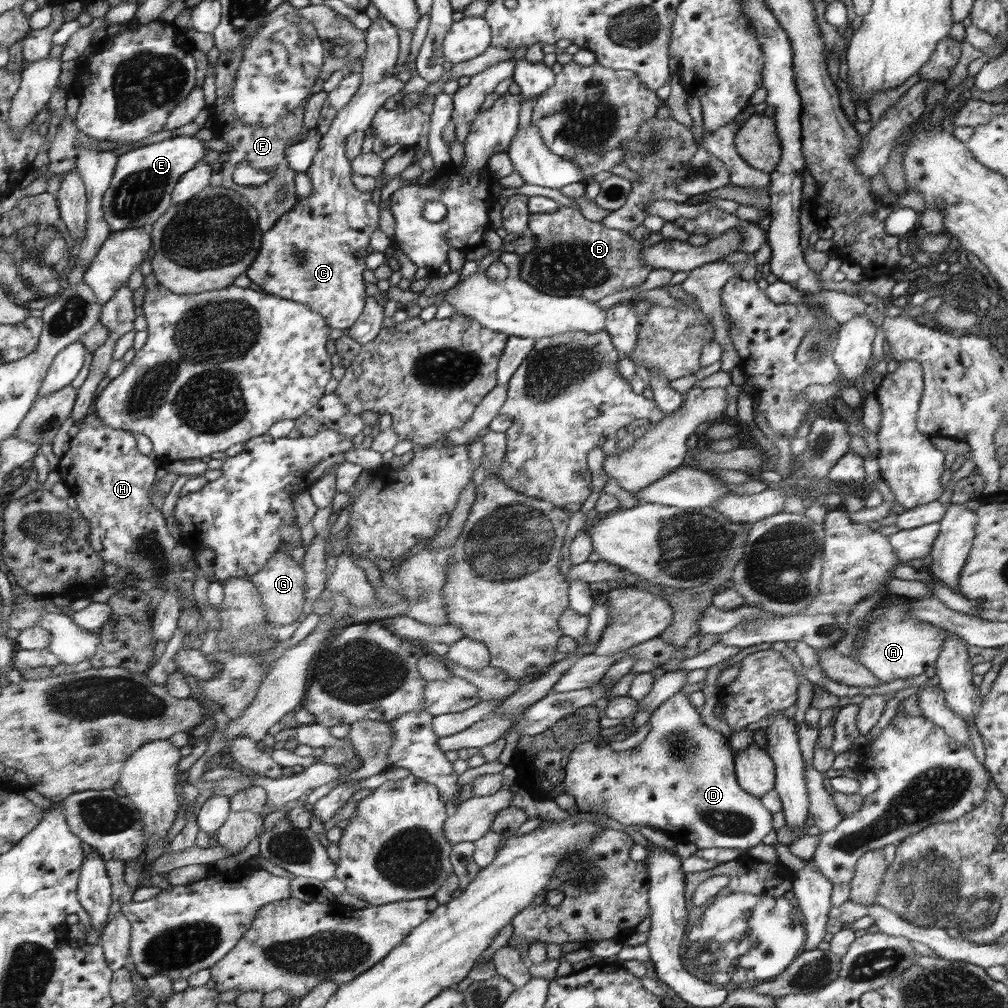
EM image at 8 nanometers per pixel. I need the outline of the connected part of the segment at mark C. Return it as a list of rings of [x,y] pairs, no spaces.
[[[384,16],[378,19],[366,30],[366,52],[360,58],[362,62],[362,84],[351,101],[340,110],[338,116],[332,121],[330,129],[320,139],[318,152],[314,156],[312,166],[306,170],[306,174],[312,182],[310,197],[299,198],[299,202],[290,212],[284,214],[272,228],[272,231],[263,234],[261,250],[254,264],[249,267],[247,275],[252,283],[262,288],[267,294],[280,295],[280,298],[292,299],[304,306],[308,306],[312,312],[324,316],[332,328],[346,331],[350,329],[358,316],[362,316],[366,292],[364,292],[365,279],[362,272],[366,270],[368,256],[368,240],[374,230],[378,230],[379,211],[378,205],[372,201],[372,195],[366,191],[360,191],[354,183],[354,170],[351,168],[351,159],[346,155],[347,137],[356,131],[366,131],[371,128],[372,118],[376,112],[383,108],[384,102],[398,94],[405,82],[394,76],[394,68],[399,60],[399,34],[391,22]]]

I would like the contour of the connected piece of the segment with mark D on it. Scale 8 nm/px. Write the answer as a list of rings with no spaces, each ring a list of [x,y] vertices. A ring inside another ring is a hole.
[[[676,692],[652,712],[647,724],[650,730],[646,738],[636,748],[624,752],[615,752],[608,742],[600,747],[590,741],[580,744],[570,756],[564,780],[548,798],[572,794],[575,804],[584,811],[603,812],[626,827],[654,827],[673,837],[676,843],[694,844],[698,849],[741,848],[747,851],[760,845],[764,837],[774,831],[773,812],[756,795],[745,791],[734,776],[734,752],[728,746],[728,740],[702,722],[700,712],[688,700],[688,694]]]

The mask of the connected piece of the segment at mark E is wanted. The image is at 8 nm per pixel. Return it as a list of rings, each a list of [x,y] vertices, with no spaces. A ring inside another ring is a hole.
[[[172,136],[160,142],[130,149],[127,153],[121,154],[118,157],[116,169],[114,169],[112,183],[104,192],[102,200],[103,218],[111,231],[126,231],[134,228],[140,229],[143,226],[153,226],[171,208],[173,204],[171,196],[175,186],[179,184],[179,178],[202,161],[206,150],[210,150],[210,148],[205,146],[203,140],[199,140],[195,136]]]

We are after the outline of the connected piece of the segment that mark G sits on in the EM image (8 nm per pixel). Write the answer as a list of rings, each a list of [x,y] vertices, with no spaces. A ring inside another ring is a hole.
[[[280,551],[270,557],[264,568],[256,572],[255,576],[250,577],[250,580],[259,588],[264,612],[266,612],[270,624],[292,624],[298,620],[298,616],[302,614],[304,596],[306,596],[306,583],[304,583],[306,571],[302,567],[302,562],[296,562],[296,560],[292,560],[292,556]]]

